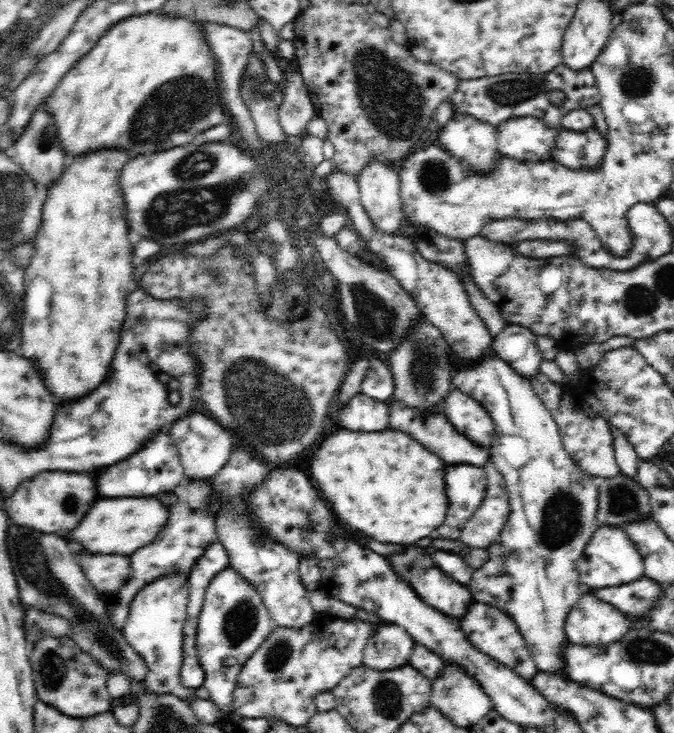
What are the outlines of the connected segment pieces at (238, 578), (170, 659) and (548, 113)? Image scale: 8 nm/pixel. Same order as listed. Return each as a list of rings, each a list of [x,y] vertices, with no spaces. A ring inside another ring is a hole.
[[[231,566],[216,573],[209,582],[196,629],[196,650],[204,673],[202,686],[218,705],[222,717],[231,709],[232,693],[244,662],[264,642],[274,627],[256,585]]]
[[[168,571],[143,586],[129,606],[129,618],[123,629],[128,644],[144,659],[147,671],[141,687],[147,694],[171,694],[184,700],[196,697],[194,689],[182,686],[180,667],[183,661],[183,626],[186,622],[190,581],[182,571]]]
[[[564,62],[546,73],[519,72],[485,76],[478,80],[461,79],[458,90],[450,98],[455,104],[454,113],[466,113],[494,126],[514,117],[532,116],[550,128],[560,129],[568,112],[586,110],[590,106],[598,106],[600,102],[596,77],[591,69],[574,70]],[[552,92],[562,92],[562,102],[552,103]]]

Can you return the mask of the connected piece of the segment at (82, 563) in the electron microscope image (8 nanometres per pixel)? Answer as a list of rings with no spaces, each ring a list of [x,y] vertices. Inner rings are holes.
[[[73,546],[79,567],[88,582],[100,592],[116,592],[130,574],[129,555],[94,554],[84,547]]]

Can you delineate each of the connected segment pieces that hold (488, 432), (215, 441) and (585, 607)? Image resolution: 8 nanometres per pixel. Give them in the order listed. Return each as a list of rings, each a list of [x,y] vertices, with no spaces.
[[[453,389],[444,398],[444,412],[458,433],[486,448],[492,444],[494,421],[478,400],[460,389]]]
[[[188,412],[180,416],[178,420],[171,422],[168,431],[176,445],[185,477],[211,481],[228,462],[237,445],[236,438],[230,431],[202,412]]]
[[[581,594],[564,624],[568,641],[577,645],[607,645],[618,642],[629,631],[628,616],[592,594]]]

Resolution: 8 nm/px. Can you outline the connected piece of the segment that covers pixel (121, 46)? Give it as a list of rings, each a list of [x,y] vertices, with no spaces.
[[[159,11],[144,15],[136,15],[124,18],[108,27],[103,35],[98,38],[96,44],[62,77],[58,86],[46,99],[46,108],[52,112],[52,118],[56,121],[56,130],[60,137],[60,144],[64,145],[68,157],[78,153],[87,153],[104,147],[122,147],[130,151],[130,157],[134,158],[144,153],[155,153],[174,147],[192,143],[204,130],[230,122],[232,116],[227,112],[223,104],[222,89],[220,89],[219,73],[216,70],[216,55],[212,49],[212,43],[206,39],[206,27],[201,20],[188,16],[169,16]]]

